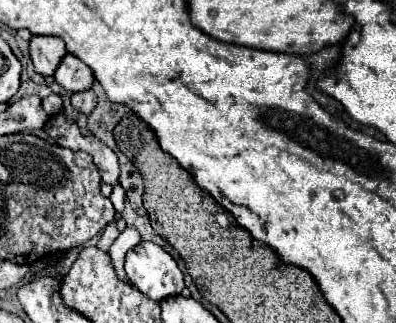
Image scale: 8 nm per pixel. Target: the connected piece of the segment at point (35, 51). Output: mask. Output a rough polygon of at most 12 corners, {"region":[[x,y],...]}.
{"region":[[33,36],[29,46],[35,70],[53,76],[67,54],[63,40]]}

